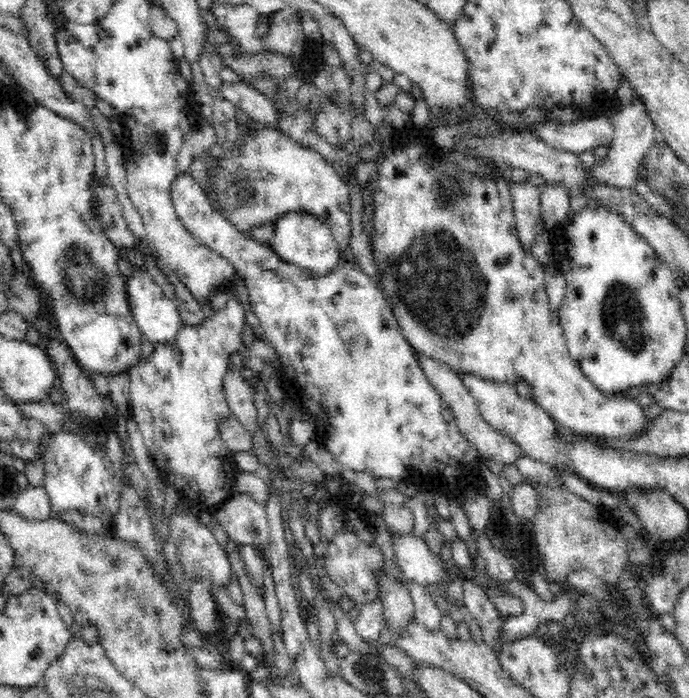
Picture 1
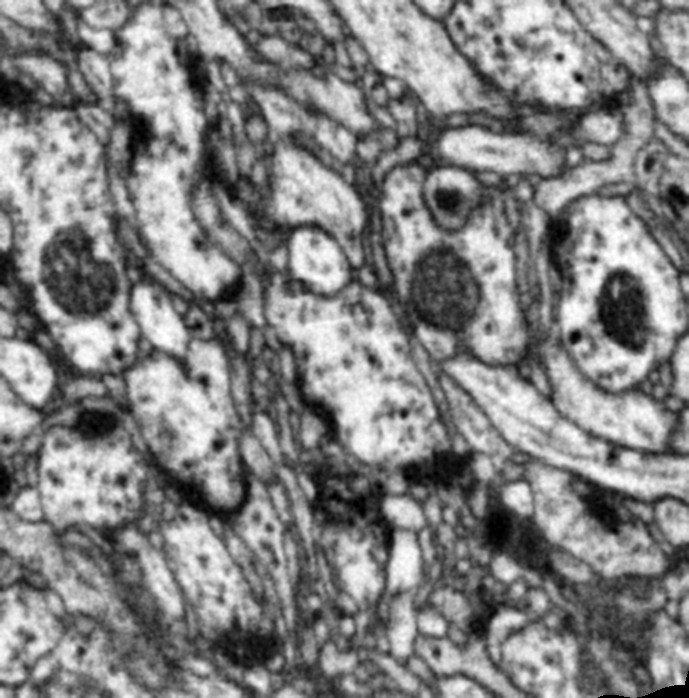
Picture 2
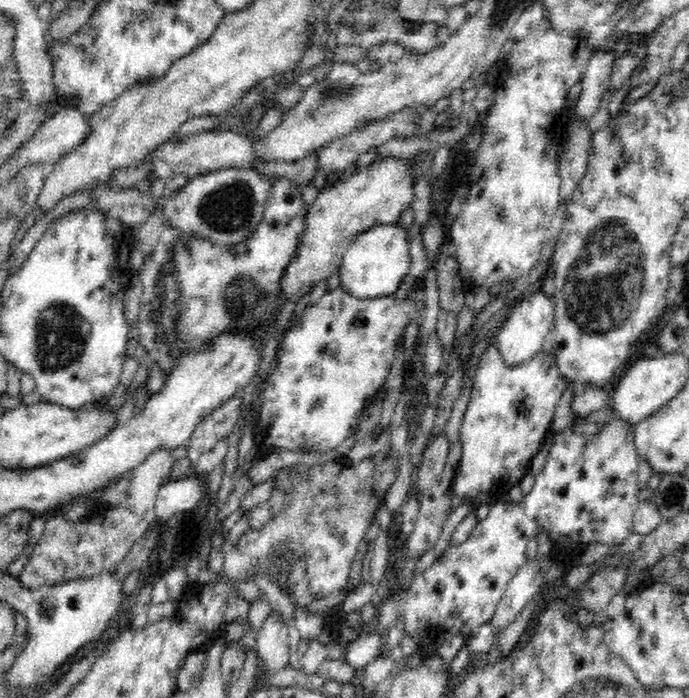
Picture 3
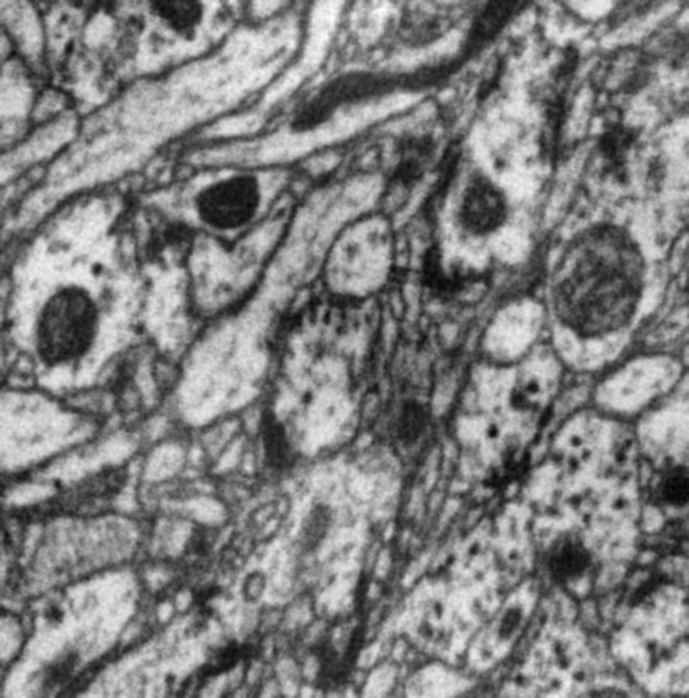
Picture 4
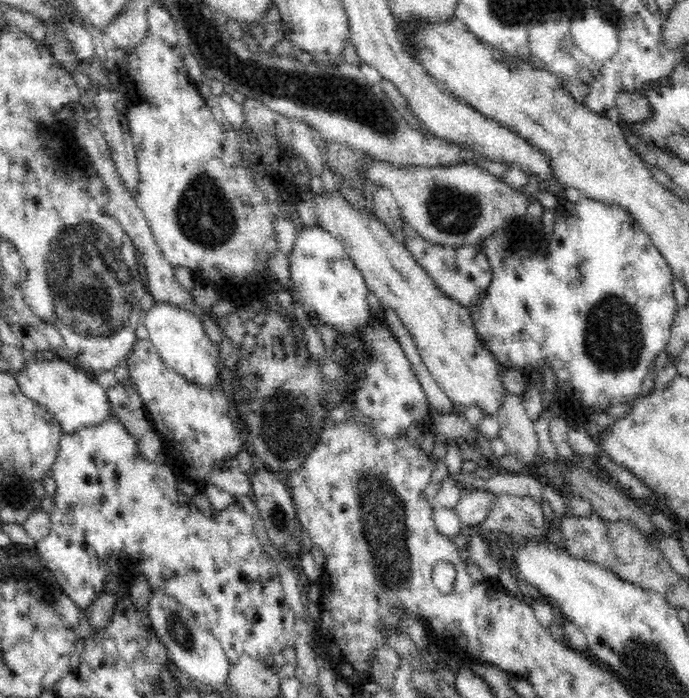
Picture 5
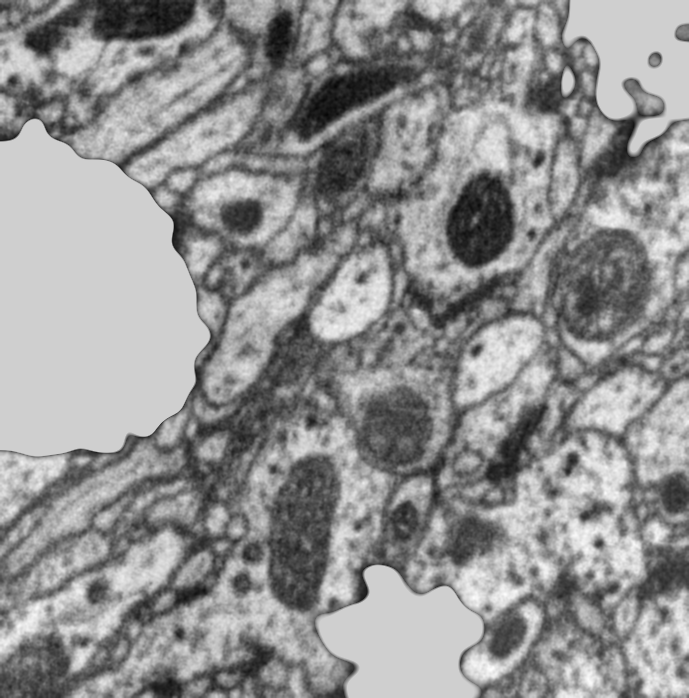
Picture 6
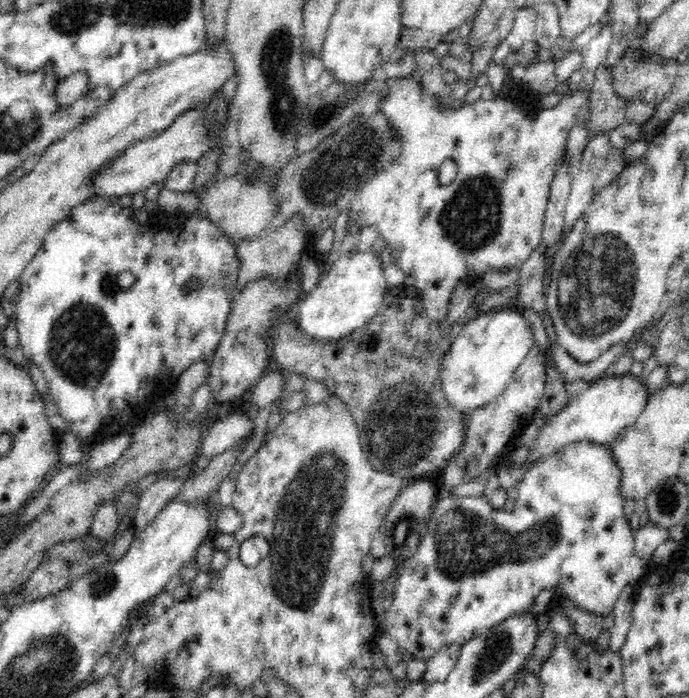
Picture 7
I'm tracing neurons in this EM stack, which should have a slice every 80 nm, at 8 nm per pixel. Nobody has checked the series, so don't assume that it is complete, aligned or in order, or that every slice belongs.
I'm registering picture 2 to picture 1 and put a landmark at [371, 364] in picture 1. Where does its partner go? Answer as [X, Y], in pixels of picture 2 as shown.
[375, 368]

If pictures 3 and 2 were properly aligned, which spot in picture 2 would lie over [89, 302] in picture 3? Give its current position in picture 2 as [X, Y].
[591, 278]

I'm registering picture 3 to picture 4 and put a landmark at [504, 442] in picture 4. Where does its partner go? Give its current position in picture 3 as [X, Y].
[504, 450]

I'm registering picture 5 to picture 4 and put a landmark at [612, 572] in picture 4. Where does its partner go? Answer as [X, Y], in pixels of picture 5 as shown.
[75, 571]

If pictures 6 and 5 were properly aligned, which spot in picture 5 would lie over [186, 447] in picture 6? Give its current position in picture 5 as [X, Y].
[498, 444]

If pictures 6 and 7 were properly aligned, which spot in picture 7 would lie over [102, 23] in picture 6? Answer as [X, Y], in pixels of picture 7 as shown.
[117, 9]

